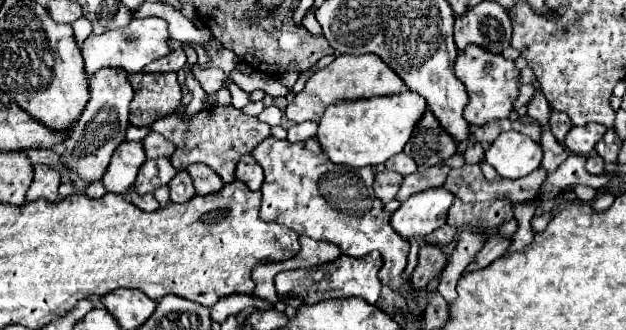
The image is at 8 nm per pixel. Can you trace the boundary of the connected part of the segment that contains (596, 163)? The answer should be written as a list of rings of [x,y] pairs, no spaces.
[[[591,154],[591,156],[587,156],[587,162],[585,162],[585,170],[589,172],[589,174],[603,174],[603,160],[597,156],[597,154]]]

